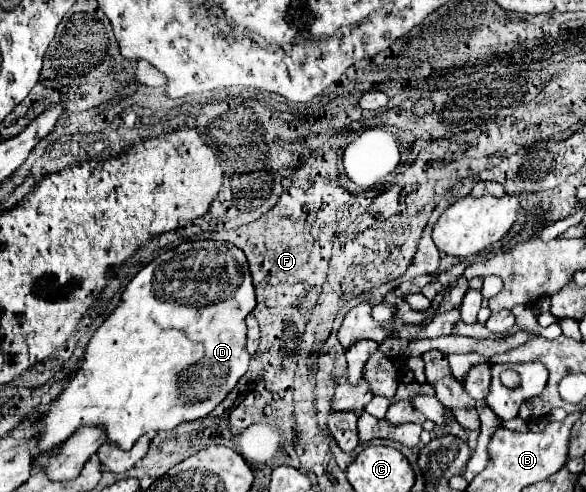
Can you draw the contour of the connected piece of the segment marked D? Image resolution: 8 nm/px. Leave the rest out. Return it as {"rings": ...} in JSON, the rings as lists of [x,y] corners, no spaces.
{"rings":[[[185,241],[179,247],[161,253],[159,257],[155,257],[147,267],[143,267],[127,285],[125,293],[121,295],[121,301],[117,305],[117,309],[107,317],[107,321],[99,327],[99,331],[93,335],[93,339],[87,345],[85,357],[79,363],[79,369],[75,371],[75,377],[69,381],[69,385],[61,391],[61,395],[51,403],[49,411],[39,419],[39,423],[35,425],[35,429],[41,435],[39,441],[39,451],[45,449],[53,449],[57,445],[61,445],[71,433],[75,433],[75,429],[79,429],[81,425],[105,425],[107,429],[107,437],[109,441],[115,441],[121,445],[121,449],[131,449],[133,443],[149,433],[149,431],[171,431],[175,429],[179,423],[185,421],[195,421],[201,419],[205,415],[209,415],[223,399],[225,395],[237,385],[237,381],[245,375],[247,365],[251,355],[245,349],[247,343],[247,325],[245,325],[245,317],[255,309],[257,297],[255,297],[255,285],[253,285],[253,277],[249,271],[249,263],[245,253],[225,241]]]}

